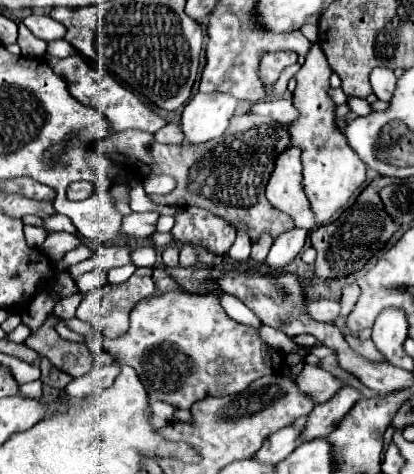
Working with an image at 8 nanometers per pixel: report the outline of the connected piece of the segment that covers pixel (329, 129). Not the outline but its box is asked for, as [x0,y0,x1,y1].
[288,44,366,224]

